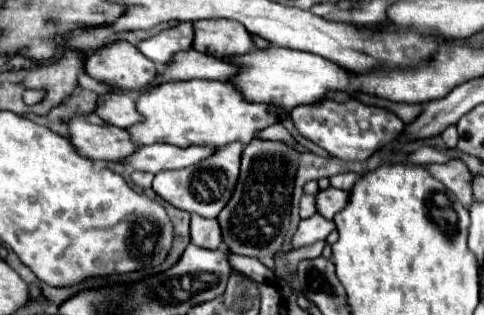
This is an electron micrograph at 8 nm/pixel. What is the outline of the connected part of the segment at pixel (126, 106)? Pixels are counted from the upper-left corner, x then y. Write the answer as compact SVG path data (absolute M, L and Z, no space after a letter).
M110 92L102 98L102 102L96 104L96 114L118 128L128 128L136 122L140 122L140 114L136 112L136 94L122 94L122 92Z

